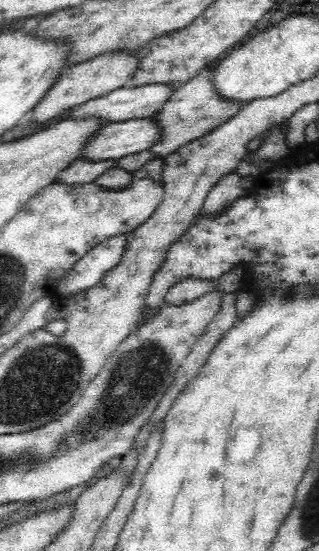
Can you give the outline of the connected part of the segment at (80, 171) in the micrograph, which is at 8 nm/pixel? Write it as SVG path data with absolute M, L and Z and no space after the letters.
M77 159L64 168L54 182L66 185L92 183L97 176L104 175L105 171L114 168L114 165L116 160L113 159L97 162Z

